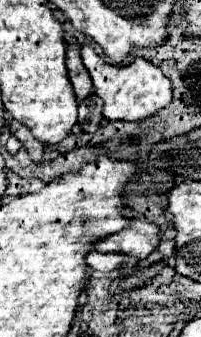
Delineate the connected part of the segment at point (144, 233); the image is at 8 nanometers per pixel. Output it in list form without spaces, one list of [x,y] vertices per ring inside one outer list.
[[[131,219],[131,227],[117,235],[95,243],[101,253],[125,253],[137,259],[147,259],[161,243],[161,229],[153,221]]]

